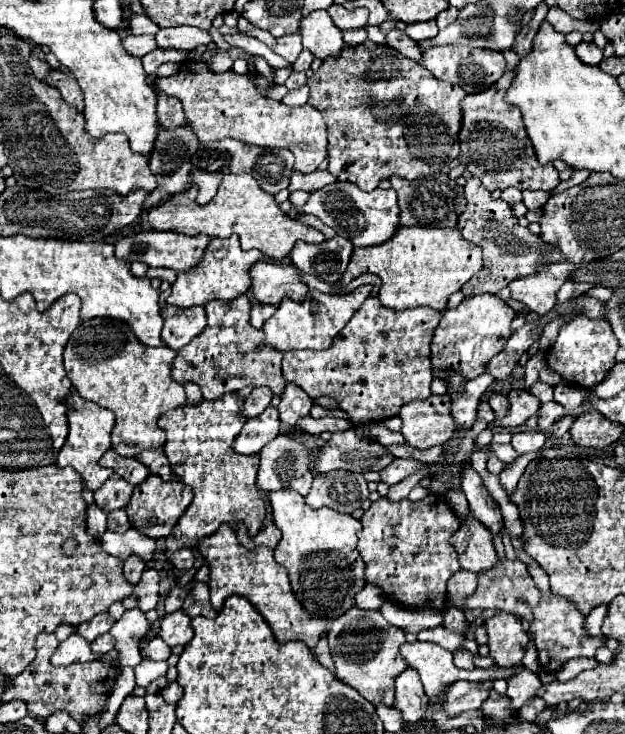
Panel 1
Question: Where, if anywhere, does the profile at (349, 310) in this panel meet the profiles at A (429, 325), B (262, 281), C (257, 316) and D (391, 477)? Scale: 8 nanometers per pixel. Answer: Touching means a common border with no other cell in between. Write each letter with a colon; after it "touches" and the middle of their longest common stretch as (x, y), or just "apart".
A: touches (336, 335)
B: touches (294, 300)
C: touches (270, 317)
D: apart

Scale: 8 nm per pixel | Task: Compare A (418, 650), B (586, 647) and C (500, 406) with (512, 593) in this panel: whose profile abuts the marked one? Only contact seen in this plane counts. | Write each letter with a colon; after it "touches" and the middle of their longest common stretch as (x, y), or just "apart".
A: apart
B: touches (533, 608)
C: apart

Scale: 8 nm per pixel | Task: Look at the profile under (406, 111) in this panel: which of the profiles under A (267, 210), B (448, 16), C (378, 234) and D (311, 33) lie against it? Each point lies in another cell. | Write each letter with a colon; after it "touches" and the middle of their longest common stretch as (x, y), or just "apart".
A: apart
B: apart
C: touches (358, 186)
D: touches (337, 56)

